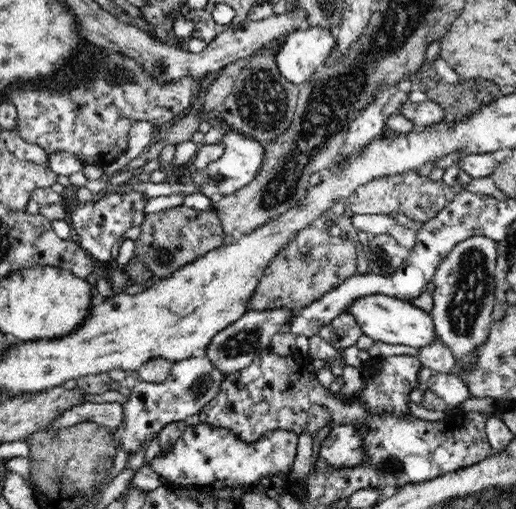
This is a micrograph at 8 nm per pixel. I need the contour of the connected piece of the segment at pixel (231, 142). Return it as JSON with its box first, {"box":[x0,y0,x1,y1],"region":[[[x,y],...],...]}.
{"box":[183,128,266,199],"region":[[[230,128],[224,134],[222,142],[225,146],[225,153],[217,161],[209,163],[205,169],[197,171],[192,171],[192,168],[188,167],[187,175],[183,179],[193,181],[199,188],[199,192],[213,199],[235,193],[238,189],[250,185],[251,181],[262,171],[263,161],[266,157],[265,146]]]}

